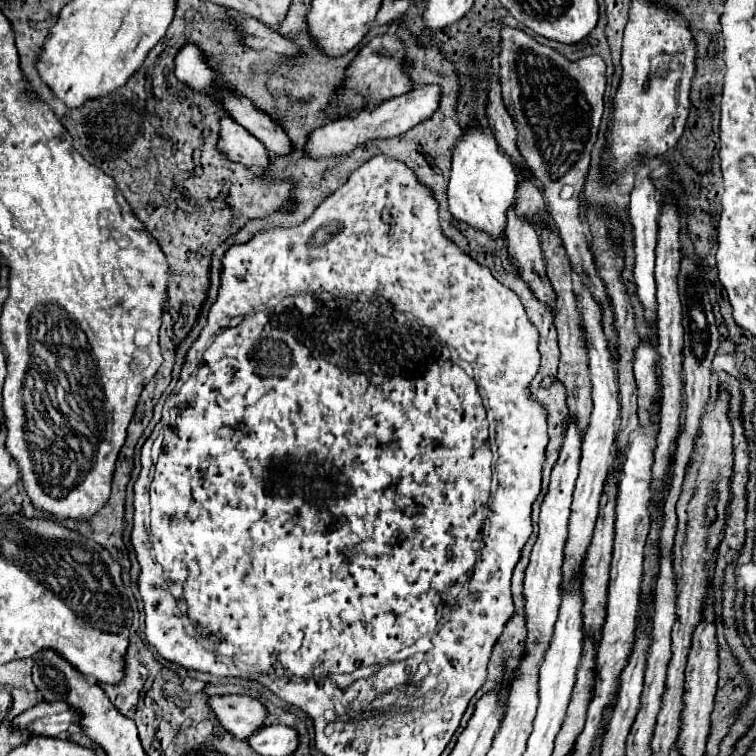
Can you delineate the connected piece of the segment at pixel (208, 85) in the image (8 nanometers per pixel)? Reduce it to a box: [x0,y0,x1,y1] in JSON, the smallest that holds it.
[175,46,215,92]

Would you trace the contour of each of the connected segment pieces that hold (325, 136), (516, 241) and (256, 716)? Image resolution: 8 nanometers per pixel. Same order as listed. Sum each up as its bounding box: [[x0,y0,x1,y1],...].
[[307,84,441,158],[507,206,555,308],[209,694,267,740]]

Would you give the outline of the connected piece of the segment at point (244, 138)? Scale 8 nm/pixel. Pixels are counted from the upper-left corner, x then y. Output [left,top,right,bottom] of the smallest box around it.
[219,116,269,168]

